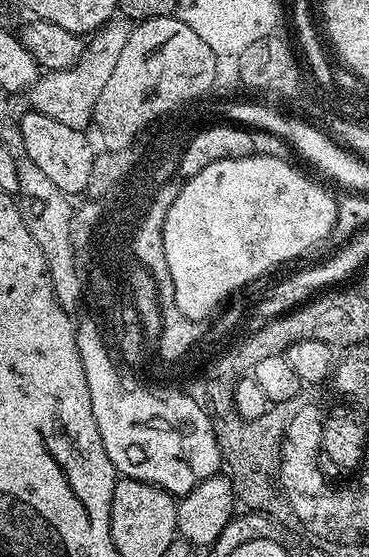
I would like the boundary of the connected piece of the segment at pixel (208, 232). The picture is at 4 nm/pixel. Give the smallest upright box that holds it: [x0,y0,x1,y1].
[162,152,337,321]

